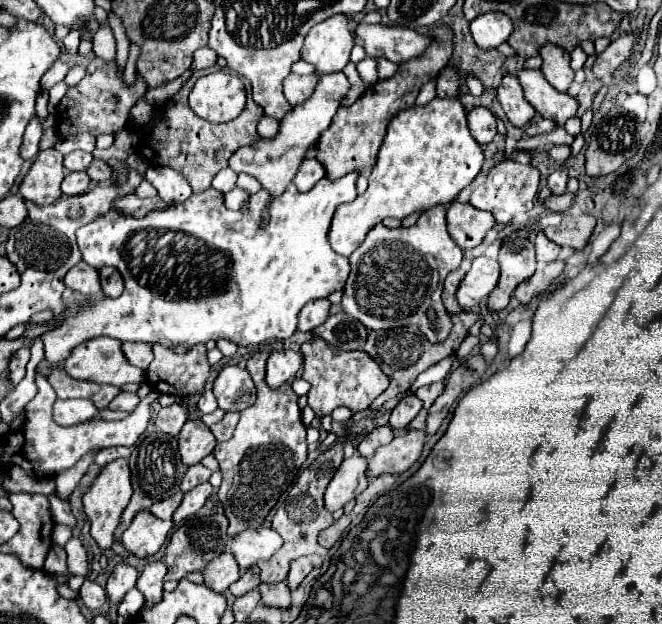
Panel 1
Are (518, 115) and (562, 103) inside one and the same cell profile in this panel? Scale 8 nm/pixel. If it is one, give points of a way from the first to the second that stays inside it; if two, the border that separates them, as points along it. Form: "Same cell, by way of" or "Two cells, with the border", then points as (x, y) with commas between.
Two cells, with the border (516, 75), (523, 87), (527, 102), (535, 108), (536, 112)

